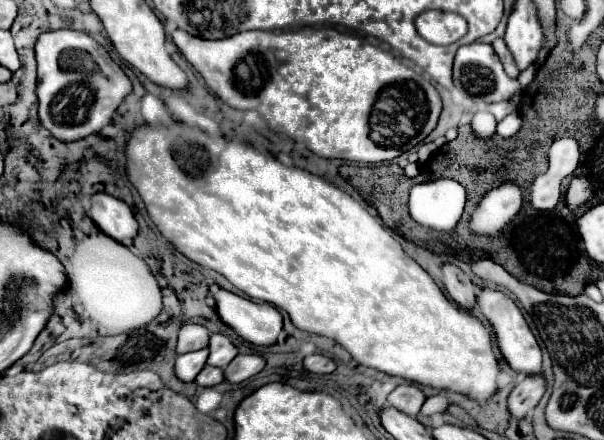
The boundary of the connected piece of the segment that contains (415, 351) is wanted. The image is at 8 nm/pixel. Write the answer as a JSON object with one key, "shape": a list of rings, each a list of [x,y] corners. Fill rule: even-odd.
{"shape":[[[177,124],[171,128],[163,126],[141,126],[133,132],[129,144],[127,144],[127,174],[133,186],[139,190],[147,212],[151,220],[157,224],[161,234],[189,260],[211,268],[219,274],[223,274],[231,284],[235,284],[239,290],[243,290],[249,298],[261,300],[267,304],[273,304],[281,310],[285,310],[291,318],[291,322],[299,330],[307,330],[313,334],[327,336],[341,344],[359,364],[371,366],[379,372],[385,372],[389,376],[399,376],[403,380],[421,384],[421,386],[431,386],[439,390],[453,390],[463,396],[469,396],[471,400],[483,402],[489,400],[497,392],[497,374],[499,374],[499,360],[493,352],[491,344],[491,328],[485,326],[477,316],[473,316],[467,310],[461,310],[455,302],[449,302],[443,294],[443,290],[433,282],[433,278],[415,262],[411,260],[401,244],[393,238],[393,234],[381,226],[357,200],[353,200],[349,194],[343,190],[335,188],[333,184],[327,184],[319,176],[313,176],[305,170],[299,168],[289,168],[283,166],[279,160],[269,158],[261,154],[253,146],[239,144],[235,140],[217,140],[209,138],[207,134],[187,126],[187,124]]]}

